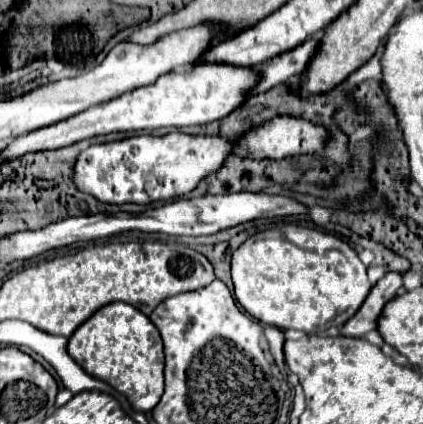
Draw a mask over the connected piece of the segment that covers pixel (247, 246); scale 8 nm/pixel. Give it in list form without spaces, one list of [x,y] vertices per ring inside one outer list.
[[[279,224],[249,236],[233,252],[231,276],[235,284],[237,302],[255,320],[269,326],[277,326],[281,330],[295,328],[305,334],[321,332],[331,326],[343,326],[349,318],[355,316],[355,312],[371,290],[371,284],[367,280],[367,268],[347,242],[323,228],[302,224]]]

